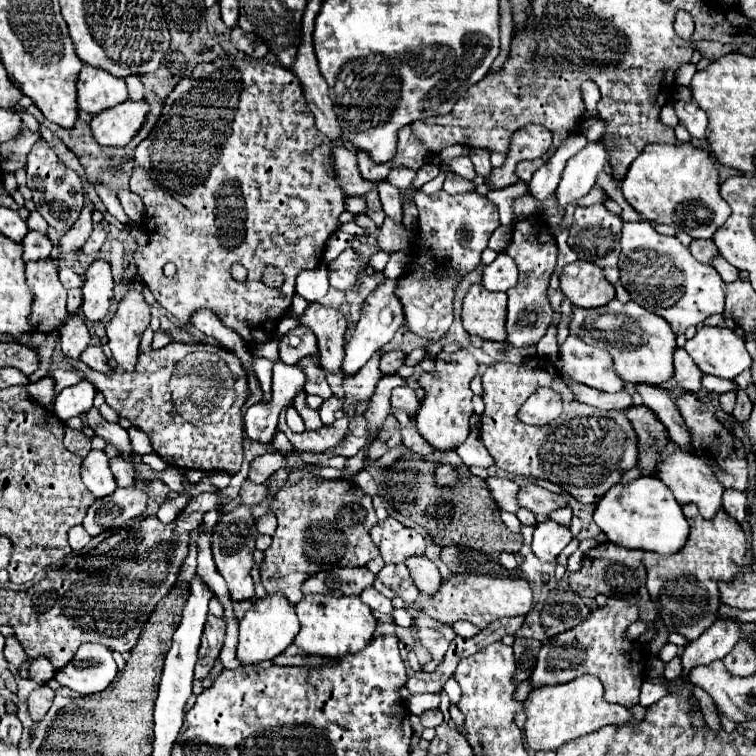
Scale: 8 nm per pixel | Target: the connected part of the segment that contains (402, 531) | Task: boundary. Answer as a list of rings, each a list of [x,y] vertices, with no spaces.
[[[386,518],[370,530],[374,544],[380,548],[380,554],[386,564],[404,564],[412,556],[424,556],[426,540],[412,528],[402,526],[394,518]]]

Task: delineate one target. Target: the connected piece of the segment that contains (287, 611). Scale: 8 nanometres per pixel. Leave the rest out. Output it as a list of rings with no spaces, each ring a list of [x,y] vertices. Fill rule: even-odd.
[[[268,594],[266,598],[258,598],[254,600],[246,616],[240,620],[240,640],[236,648],[238,662],[242,666],[248,666],[258,664],[262,660],[272,660],[294,642],[296,634],[298,634],[298,618],[294,606],[290,606],[282,594]]]

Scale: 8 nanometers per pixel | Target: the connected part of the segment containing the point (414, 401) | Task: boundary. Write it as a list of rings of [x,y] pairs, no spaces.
[[[402,386],[402,388],[392,390],[392,406],[398,410],[404,410],[410,418],[414,418],[420,410],[420,400],[412,388]]]

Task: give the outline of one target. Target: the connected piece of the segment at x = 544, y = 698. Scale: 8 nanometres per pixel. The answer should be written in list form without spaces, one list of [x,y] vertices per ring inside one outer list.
[[[580,676],[568,684],[542,686],[528,694],[524,702],[526,726],[524,736],[532,750],[558,750],[562,744],[576,740],[584,734],[600,730],[608,724],[624,726],[632,720],[632,712],[624,706],[610,704],[604,700],[602,682],[594,676]]]

